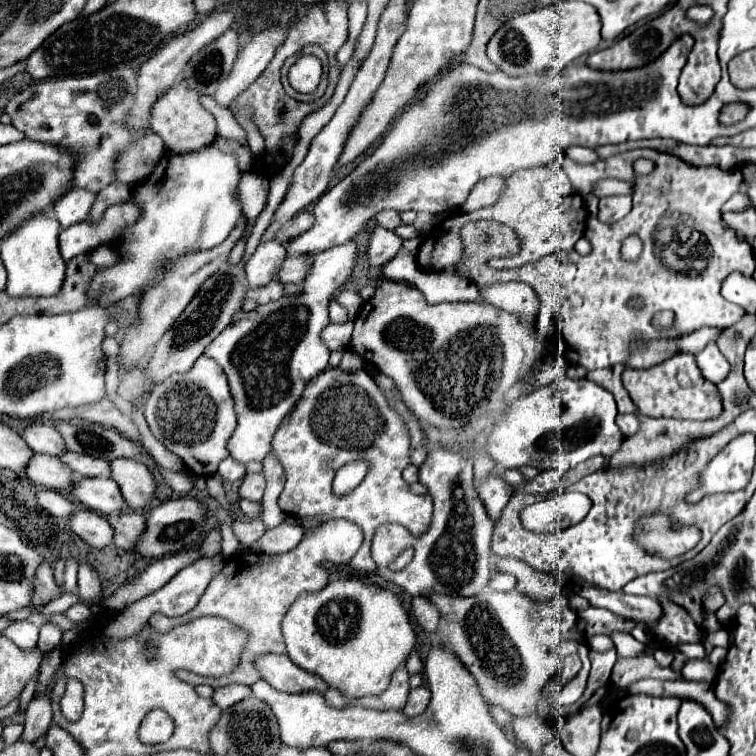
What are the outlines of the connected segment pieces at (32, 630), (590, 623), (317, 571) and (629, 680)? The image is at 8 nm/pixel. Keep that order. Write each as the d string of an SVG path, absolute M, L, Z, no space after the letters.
M22 620L7 626L1 634L9 638L13 644L17 644L21 650L31 650L37 646L39 627L28 620Z
M589 606L579 612L579 618L581 618L581 630L585 630L585 634L589 636L593 634L611 636L615 630L627 632L627 620L619 620L615 614L611 614L605 608Z
M339 518L339 520L329 520L321 526L317 526L315 530L305 532L303 540L289 552L265 554L265 552L247 550L247 552L235 552L235 554L227 556L223 562L223 570L215 574L215 578L207 586L205 594L201 596L199 604L191 612L187 612L183 616L175 616L175 618L155 612L149 618L149 624L153 628L157 628L159 632L165 632L165 630L171 630L173 626L185 624L185 622L201 618L201 616L221 616L233 624L243 626L249 632L249 642L243 652L241 664L237 666L237 670L233 674L223 676L223 678L197 676L197 674L185 672L185 670L177 670L175 676L193 686L197 686L197 684L209 684L213 688L227 686L227 684L253 686L257 680L261 680L255 660L269 652L275 652L275 654L285 652L281 620L287 614L289 606L299 598L299 594L321 590L327 584L329 572L321 566L321 563L334 561L334 564L347 564L353 558L353 554L359 550L361 542L363 542L363 530L357 524Z
M641 656L641 658L619 658L611 676L613 684L619 688L629 688L631 684L643 678L677 680L679 674L675 674L671 668L659 668L651 656Z

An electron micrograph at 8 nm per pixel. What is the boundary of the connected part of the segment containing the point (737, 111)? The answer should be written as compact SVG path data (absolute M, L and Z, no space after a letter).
M731 102L731 104L725 104L719 112L719 122L723 126L729 126L729 124L737 124L741 120L745 120L749 112L749 106L745 102Z

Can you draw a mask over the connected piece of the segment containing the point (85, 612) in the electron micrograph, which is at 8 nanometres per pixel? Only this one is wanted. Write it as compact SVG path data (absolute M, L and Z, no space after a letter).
M75 604L65 612L65 616L69 616L69 620L73 620L73 622L85 622L91 618L91 610L85 604Z

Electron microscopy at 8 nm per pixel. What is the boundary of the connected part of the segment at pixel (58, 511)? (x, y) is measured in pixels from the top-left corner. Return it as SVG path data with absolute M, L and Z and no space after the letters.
M39 490L37 492L37 502L41 508L45 508L49 514L57 516L57 518L71 518L73 516L73 502L67 500L63 494L55 492L55 490Z

